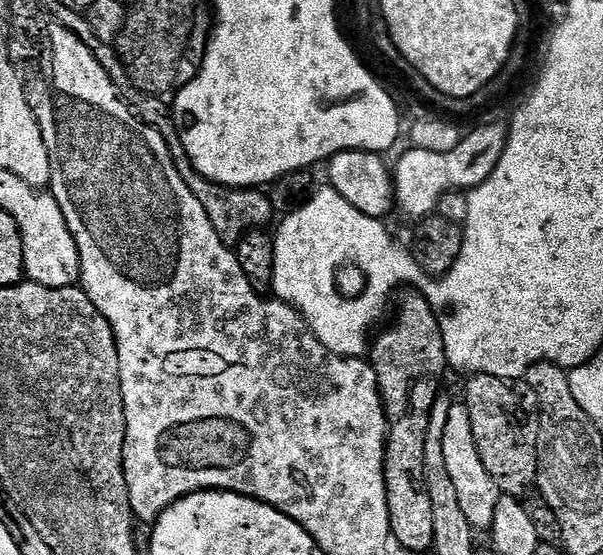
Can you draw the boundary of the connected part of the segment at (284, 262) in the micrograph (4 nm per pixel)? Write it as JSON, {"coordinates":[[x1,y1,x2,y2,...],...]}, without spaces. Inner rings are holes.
{"coordinates":[[329,185,319,186,315,190,313,199,302,206,298,211,285,216,281,220,278,231,274,235,274,252,276,253,276,261,274,262,274,285,272,288,273,294,281,299,283,303,288,303,290,306,296,308,302,315,302,319,310,327,310,332,315,335,321,343,324,344,332,353,343,355,349,359,357,359,365,356,368,351,368,339,366,343,366,330,381,317,386,311,386,306,390,303,390,294,393,293,397,287,402,287,405,283,414,283,417,279,423,278,423,273,418,268,417,261,414,260,413,254,409,250,406,251,400,244,394,243,392,236,386,232,386,223,380,219,373,219,364,213,360,213,360,209,356,209,352,205,348,205,348,201,344,201,344,197,340,197,340,193,336,193,334,188]]}

